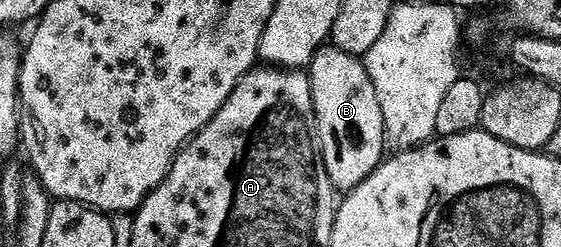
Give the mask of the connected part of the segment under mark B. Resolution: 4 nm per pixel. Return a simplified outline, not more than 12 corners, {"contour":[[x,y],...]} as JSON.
{"contour":[[332,46],[307,75],[327,174],[359,187],[387,156],[379,94]]}

